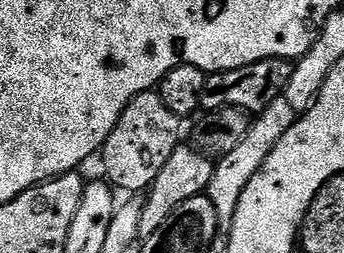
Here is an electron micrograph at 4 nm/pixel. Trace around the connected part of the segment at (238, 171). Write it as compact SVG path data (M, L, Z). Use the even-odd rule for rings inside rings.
M278 96L253 118L248 133L245 134L239 145L236 145L232 152L217 160L212 180L209 181L204 193L212 201L213 208L216 209L219 236L228 237L230 235L232 221L244 189L247 188L248 182L252 181L252 177L263 167L268 154L279 143L280 137L295 123L297 116L298 113L292 109L292 105L289 105L286 97Z

